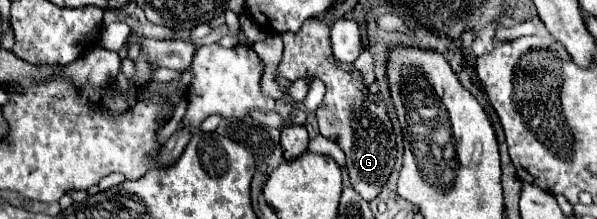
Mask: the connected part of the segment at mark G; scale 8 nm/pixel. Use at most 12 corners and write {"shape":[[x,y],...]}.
{"shape":[[330,26],[282,32],[276,78],[318,76],[320,134],[342,148],[372,202],[396,162],[396,134],[354,64],[336,64]]}

